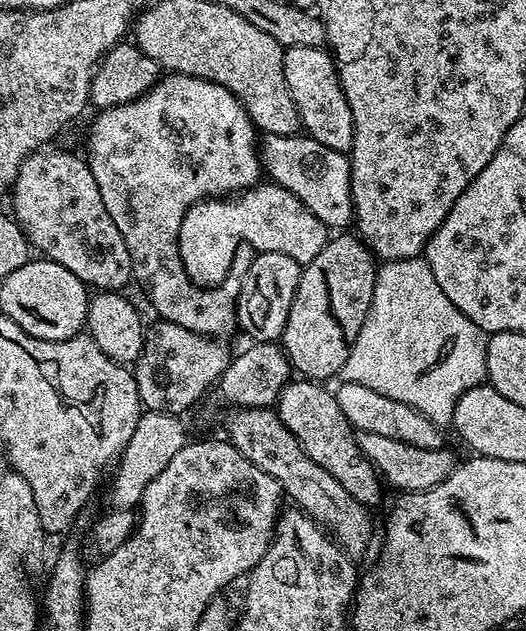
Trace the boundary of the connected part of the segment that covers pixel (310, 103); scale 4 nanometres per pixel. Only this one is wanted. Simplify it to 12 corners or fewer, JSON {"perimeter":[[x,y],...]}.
{"perimeter":[[284,50],[302,130],[351,150],[353,117],[330,50]]}

